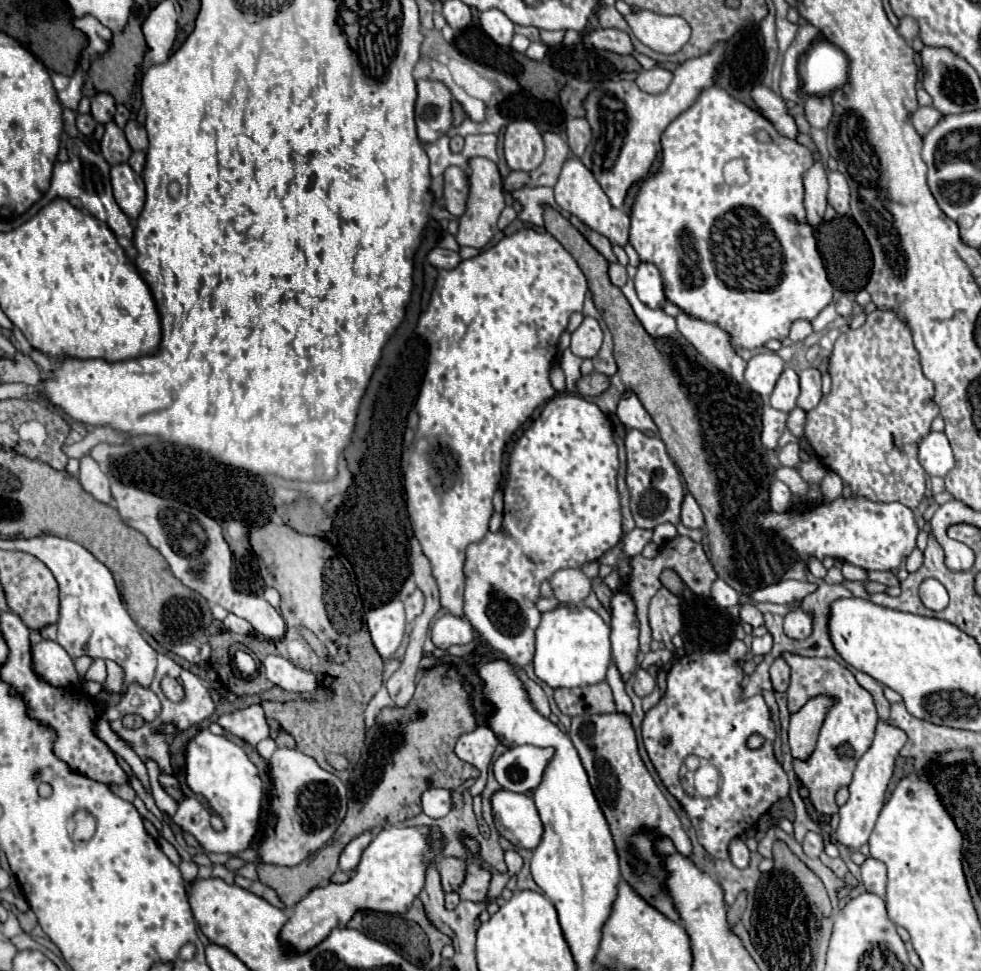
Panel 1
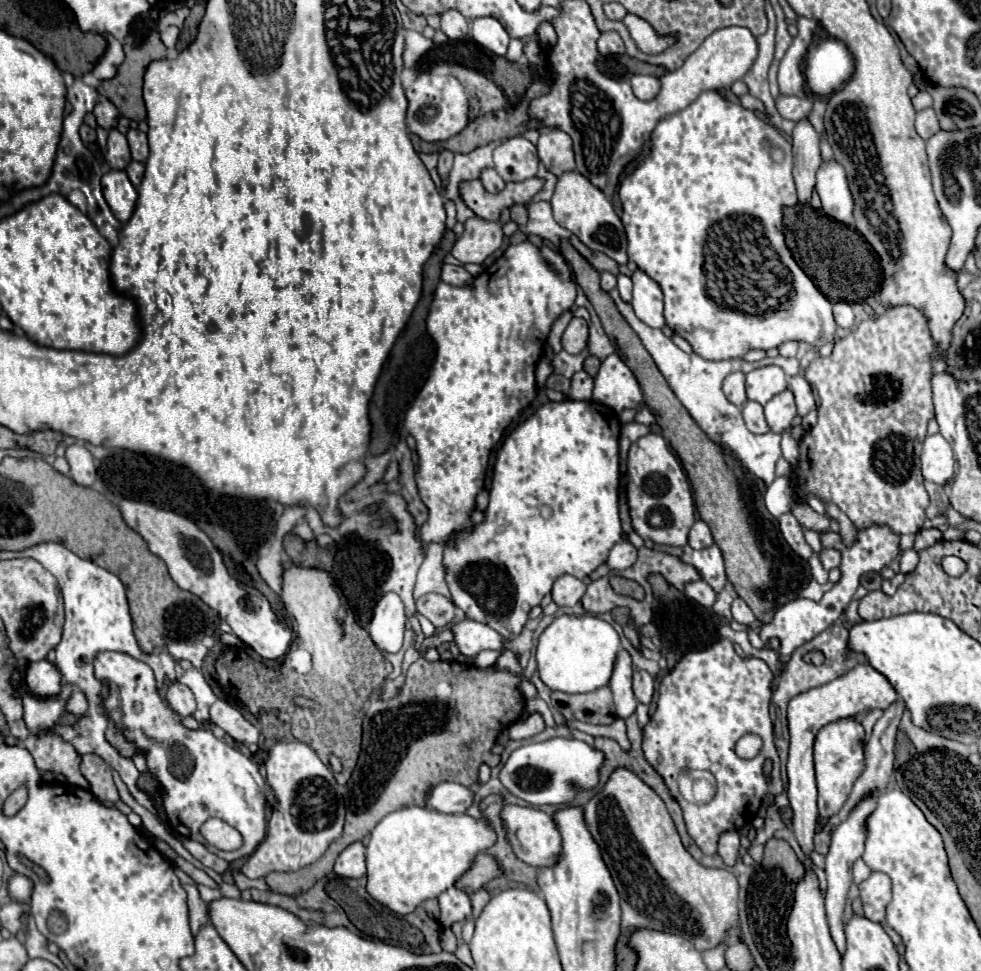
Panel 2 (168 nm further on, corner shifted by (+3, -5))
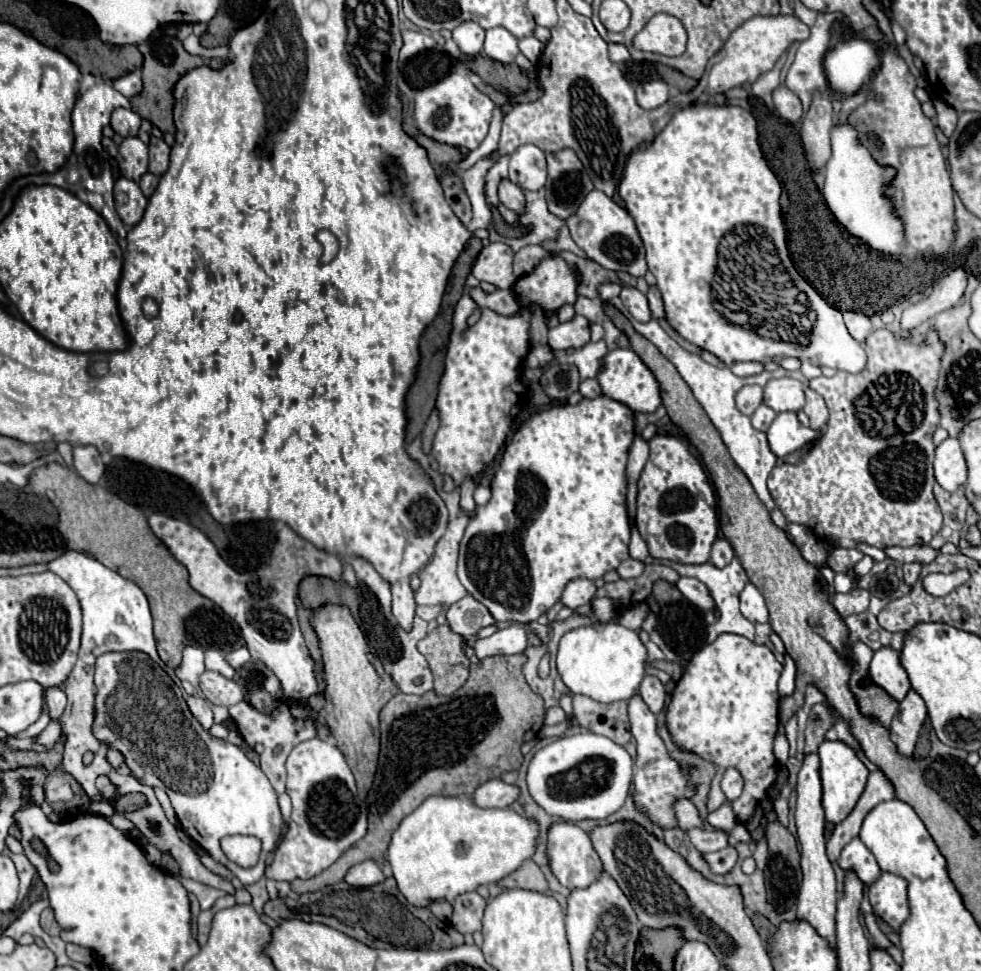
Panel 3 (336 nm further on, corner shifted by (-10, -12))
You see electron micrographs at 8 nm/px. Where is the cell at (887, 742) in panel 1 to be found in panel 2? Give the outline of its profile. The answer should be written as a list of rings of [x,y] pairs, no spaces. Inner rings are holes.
[[[864,796],[856,808],[848,814],[848,818],[834,828],[832,832],[832,842],[830,842],[830,852],[826,854],[826,876],[828,876],[828,890],[826,890],[826,914],[828,914],[828,926],[832,940],[836,942],[838,950],[844,952],[844,924],[842,924],[842,912],[844,912],[844,900],[848,894],[848,888],[852,884],[852,864],[858,860],[864,852],[864,842],[866,842],[866,820],[876,808],[878,796]]]

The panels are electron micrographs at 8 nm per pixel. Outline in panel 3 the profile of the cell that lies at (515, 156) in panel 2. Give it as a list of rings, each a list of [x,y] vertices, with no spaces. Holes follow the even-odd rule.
[[[521,145],[509,157],[509,179],[523,191],[539,191],[547,179],[545,153],[535,145]]]

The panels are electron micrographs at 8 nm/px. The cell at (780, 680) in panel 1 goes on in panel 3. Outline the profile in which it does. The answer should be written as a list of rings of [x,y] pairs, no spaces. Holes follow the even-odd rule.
[[[719,635],[705,651],[699,651],[685,667],[667,705],[667,725],[673,741],[687,751],[715,763],[717,773],[709,791],[707,807],[715,811],[727,797],[719,783],[725,769],[735,767],[743,775],[743,793],[735,799],[733,811],[739,821],[753,815],[755,805],[777,779],[773,739],[777,733],[779,693],[777,681],[783,665],[769,647],[745,639],[743,635]]]

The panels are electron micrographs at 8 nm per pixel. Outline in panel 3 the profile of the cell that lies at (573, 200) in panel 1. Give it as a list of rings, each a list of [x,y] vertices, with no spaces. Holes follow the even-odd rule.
[[[591,191],[583,199],[579,211],[575,215],[571,215],[565,223],[571,231],[573,241],[585,251],[585,255],[591,261],[599,263],[601,267],[605,267],[609,271],[625,271],[633,277],[641,277],[647,273],[645,247],[643,247],[643,241],[639,237],[633,217],[605,193]]]

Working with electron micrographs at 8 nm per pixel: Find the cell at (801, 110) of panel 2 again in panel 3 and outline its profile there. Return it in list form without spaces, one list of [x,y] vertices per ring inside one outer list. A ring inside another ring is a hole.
[[[779,85],[775,91],[773,91],[773,105],[777,109],[777,113],[795,123],[801,119],[803,115],[803,109],[801,109],[801,101],[797,99],[797,95],[793,95],[793,91],[789,91],[785,85]]]

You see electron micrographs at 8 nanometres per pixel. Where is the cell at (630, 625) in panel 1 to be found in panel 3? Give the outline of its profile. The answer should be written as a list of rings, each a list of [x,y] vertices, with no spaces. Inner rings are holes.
[[[639,695],[629,699],[629,719],[631,719],[631,733],[637,741],[637,757],[635,757],[635,779],[633,779],[633,803],[639,811],[643,811],[655,825],[661,829],[677,827],[677,815],[673,803],[677,799],[693,799],[697,793],[695,785],[689,783],[689,769],[683,769],[667,751],[663,739],[657,733],[655,715],[645,707]]]

